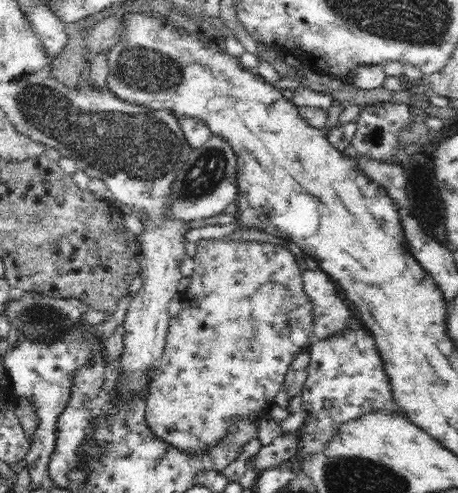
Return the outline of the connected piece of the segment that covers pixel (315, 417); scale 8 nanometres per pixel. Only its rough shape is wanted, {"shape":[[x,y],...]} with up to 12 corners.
{"shape":[[359,321],[313,342],[302,451],[372,410],[399,412]]}

